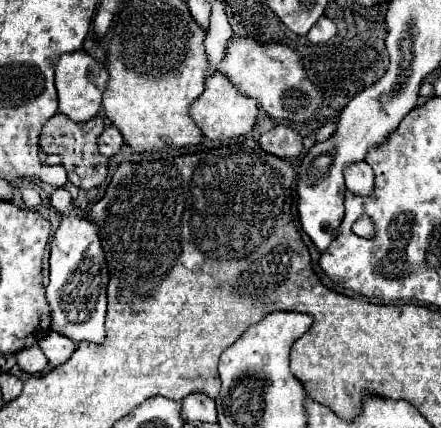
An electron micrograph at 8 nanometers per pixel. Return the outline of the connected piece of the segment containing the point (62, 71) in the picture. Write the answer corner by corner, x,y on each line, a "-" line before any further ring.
82,50
62,54
56,66
56,90
58,90
60,112
74,122
86,122
94,118
102,106
102,92
106,86
106,78
108,78
108,70
104,68
104,64
94,60
90,54

